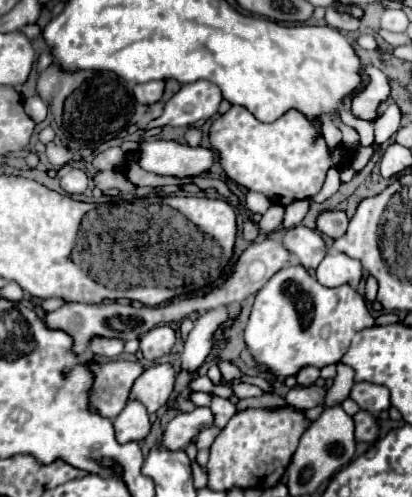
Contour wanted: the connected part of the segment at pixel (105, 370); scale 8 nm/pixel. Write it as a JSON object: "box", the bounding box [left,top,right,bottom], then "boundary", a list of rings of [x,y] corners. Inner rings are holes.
{"box":[81,358,143,418],"boundary":[[[81,358],[93,374],[89,388],[89,408],[103,418],[117,418],[125,408],[133,380],[143,372],[139,362],[99,362],[97,358]]]}

